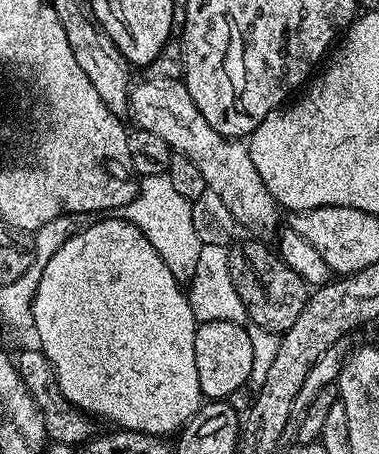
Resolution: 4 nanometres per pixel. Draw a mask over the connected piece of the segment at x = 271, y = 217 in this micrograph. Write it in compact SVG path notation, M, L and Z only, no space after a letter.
M180 76L149 77L146 81L139 82L138 85L136 82L129 91L129 113L137 120L136 128L155 131L155 135L167 139L170 149L185 153L187 159L191 159L191 163L195 163L195 167L199 167L199 171L203 171L206 189L215 191L215 195L219 195L219 199L223 199L227 211L231 211L238 226L245 228L246 225L249 229L275 228L274 230L276 230L278 228L278 203L267 191L263 181L259 179L259 173L255 171L255 165L251 163L248 144L241 139L219 135L219 131L215 131L215 127L211 127L211 123L207 123L202 106L191 99L184 80Z

